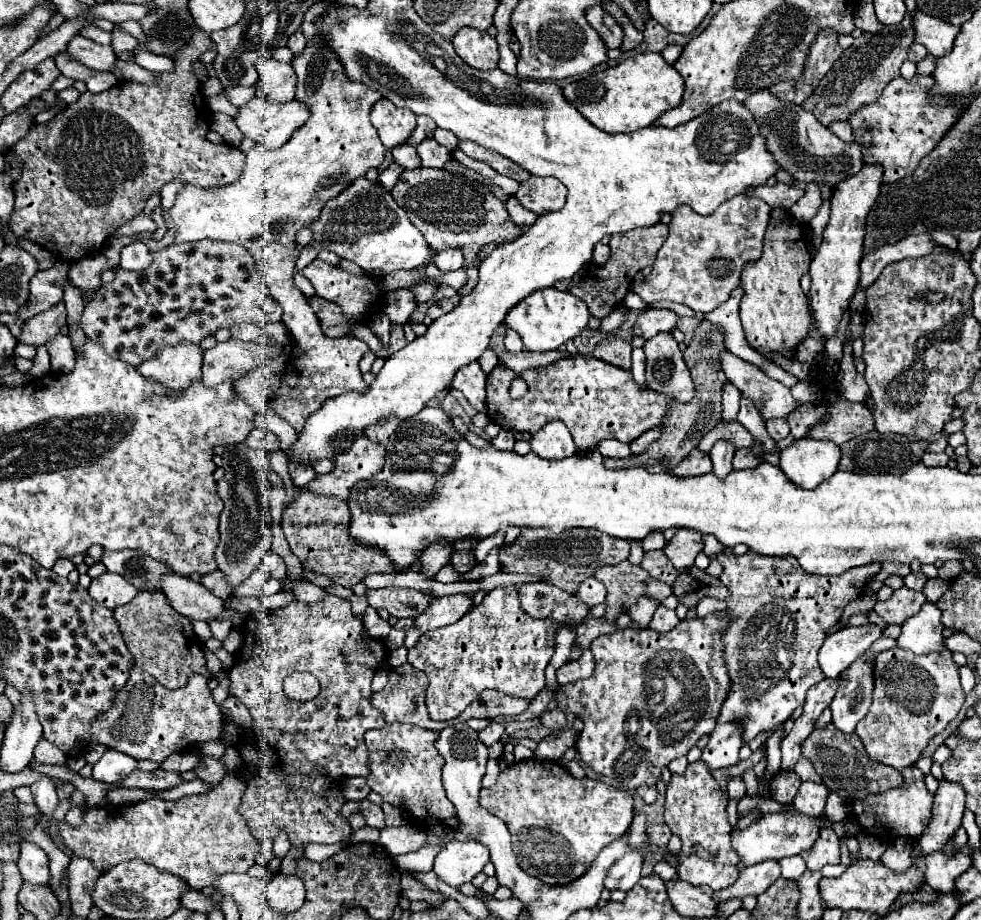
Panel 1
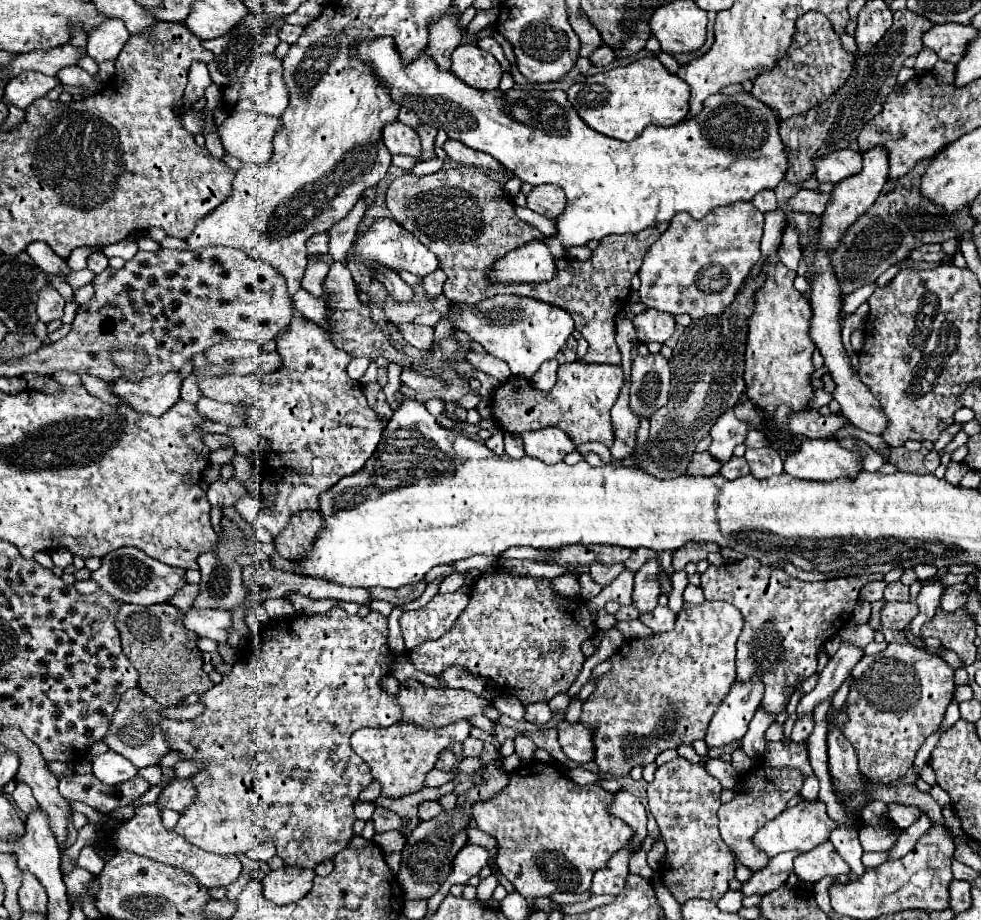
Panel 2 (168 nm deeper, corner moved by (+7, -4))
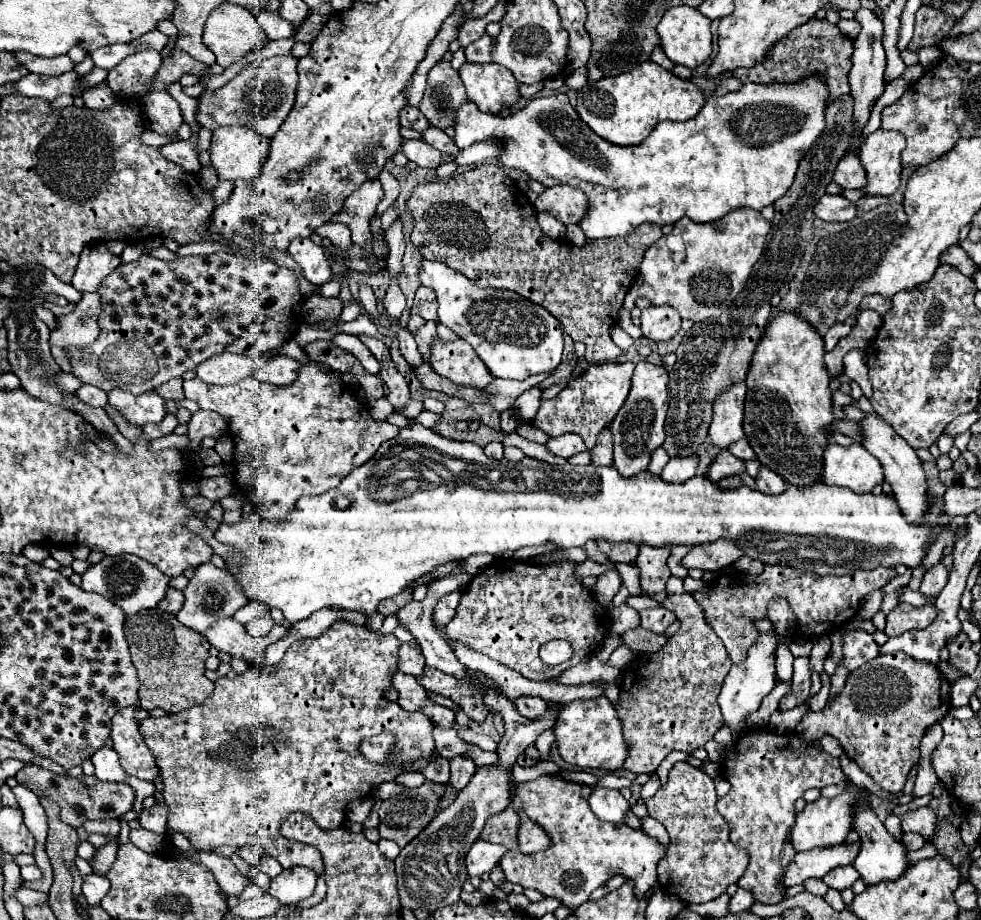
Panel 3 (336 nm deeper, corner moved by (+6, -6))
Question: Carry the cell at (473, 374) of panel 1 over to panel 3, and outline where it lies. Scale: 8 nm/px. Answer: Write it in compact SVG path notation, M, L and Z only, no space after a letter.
M364 336L361 341L365 343L366 347L371 351L379 363L391 360L390 351L385 344L377 338Z

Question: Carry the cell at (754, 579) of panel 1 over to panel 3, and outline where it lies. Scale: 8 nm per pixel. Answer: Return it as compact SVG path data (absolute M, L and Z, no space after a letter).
M765 565L759 575L719 575L705 591L695 591L693 597L707 611L707 621L711 621L715 633L723 639L723 645L735 665L741 665L747 657L751 645L757 643L759 629L757 621L767 619L767 607L771 601L783 597L797 617L797 633L805 637L829 635L835 629L843 629L849 619L859 611L861 601L867 593L883 587L895 577L895 569L873 569L855 571L853 575L831 575L831 577L811 577L809 573L799 573L797 569L783 565Z

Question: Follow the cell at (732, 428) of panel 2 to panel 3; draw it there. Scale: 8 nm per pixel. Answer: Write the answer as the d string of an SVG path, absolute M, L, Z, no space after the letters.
M745 383L733 385L727 393L721 393L713 405L713 421L709 437L719 449L729 449L731 443L745 437L743 433L743 401Z

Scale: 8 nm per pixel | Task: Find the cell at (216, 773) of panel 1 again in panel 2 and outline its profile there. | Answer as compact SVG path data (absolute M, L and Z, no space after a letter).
M174 779L172 783L168 783L158 801L156 801L156 807L162 811L162 809L172 809L176 813L182 813L190 803L192 803L192 797L196 795L194 787L186 781L186 779Z

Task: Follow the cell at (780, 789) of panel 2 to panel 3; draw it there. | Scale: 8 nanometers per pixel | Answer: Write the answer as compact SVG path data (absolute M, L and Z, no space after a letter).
M751 729L739 737L737 757L723 759L723 773L731 783L731 791L717 801L717 811L723 815L729 827L729 839L737 849L749 855L749 865L743 877L737 881L743 889L753 889L755 901L779 903L785 889L779 889L779 877L787 861L795 855L787 841L787 829L795 821L795 799L799 799L811 787L827 787L843 781L843 771L837 757L831 757L815 743L805 743L797 735L779 735L763 729Z

